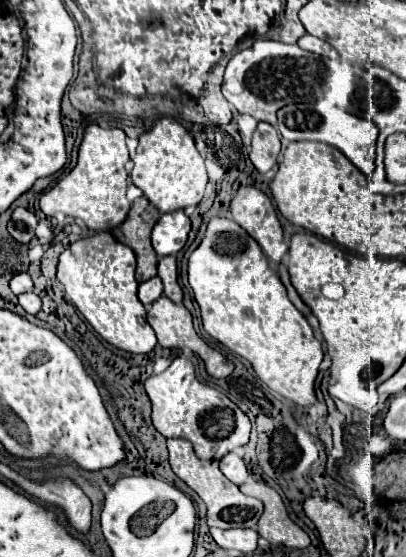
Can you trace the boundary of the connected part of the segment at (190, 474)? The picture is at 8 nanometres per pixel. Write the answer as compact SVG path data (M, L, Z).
M176 438L176 440L168 440L168 460L170 466L174 470L174 474L186 482L206 504L208 512L208 526L218 526L218 528L256 528L260 516L262 516L262 502L250 496L244 496L236 484L230 484L230 480L226 480L226 476L222 476L218 462L216 460L200 460L196 458L192 444L184 438Z

